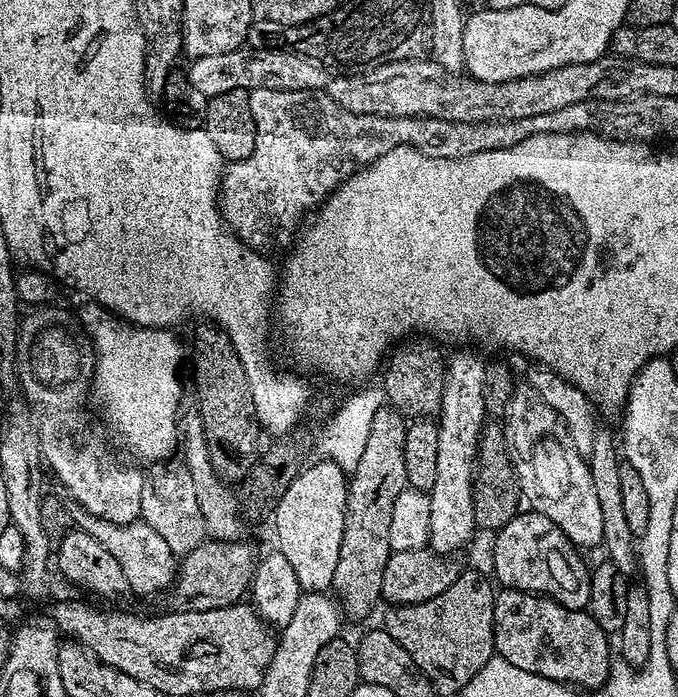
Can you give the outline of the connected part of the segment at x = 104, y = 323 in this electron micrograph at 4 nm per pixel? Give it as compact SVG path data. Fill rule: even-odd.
M95 302L85 305L78 312L78 320L91 337L96 354L95 372L91 379L91 399L96 399L105 422L120 435L120 440L128 447L129 454L134 459L141 460L136 462L141 465L156 464L159 460L166 459L175 448L177 451L182 440L182 428L178 420L176 424L176 415L180 412L180 395L184 392L180 385L180 363L184 360L184 348L168 328L129 326L119 322Z

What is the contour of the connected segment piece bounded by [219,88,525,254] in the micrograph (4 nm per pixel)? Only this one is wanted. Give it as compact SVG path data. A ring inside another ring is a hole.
M253 88L248 97L256 123L256 145L250 158L225 167L219 201L225 225L243 244L261 254L275 248L287 249L297 239L309 213L323 204L343 180L390 150L411 146L454 160L475 152L508 148L525 138L523 131L515 132L515 127L504 122L477 126L455 124L453 120L354 114L324 92Z

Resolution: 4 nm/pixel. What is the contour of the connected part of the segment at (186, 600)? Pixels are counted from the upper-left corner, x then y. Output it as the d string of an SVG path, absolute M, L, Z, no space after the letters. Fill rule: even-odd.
M205 542L193 552L188 552L178 564L176 582L170 589L171 607L178 612L205 612L222 610L222 606L239 604L249 595L252 587L252 576L256 573L258 552L243 542Z

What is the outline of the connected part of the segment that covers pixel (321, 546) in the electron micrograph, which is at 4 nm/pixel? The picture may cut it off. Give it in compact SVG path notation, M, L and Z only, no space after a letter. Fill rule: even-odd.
M309 463L301 467L299 474L290 482L286 494L282 494L282 502L278 502L274 513L276 520L275 547L284 555L286 562L294 566L294 574L298 577L304 592L327 593L332 586L334 569L338 566L338 550L342 550L342 530L344 529L344 515L348 501L348 480L346 473L334 463Z

